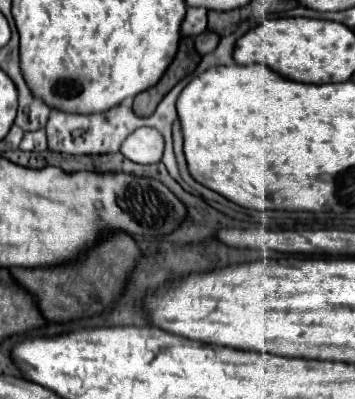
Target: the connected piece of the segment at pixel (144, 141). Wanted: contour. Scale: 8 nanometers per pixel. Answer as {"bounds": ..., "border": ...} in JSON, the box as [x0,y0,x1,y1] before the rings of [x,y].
{"bounds":[122,127,164,163],"border":[[[152,127],[136,129],[122,145],[122,155],[134,163],[158,163],[164,153],[164,139]]]}

